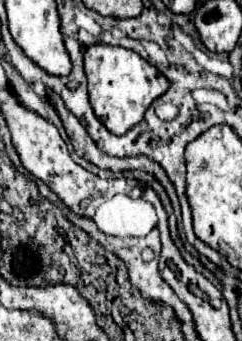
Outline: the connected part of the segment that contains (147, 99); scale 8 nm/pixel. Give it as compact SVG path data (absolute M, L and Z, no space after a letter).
M93 44L85 54L85 74L89 80L89 100L95 116L113 134L123 134L143 120L145 110L165 94L171 82L133 50L109 44Z

